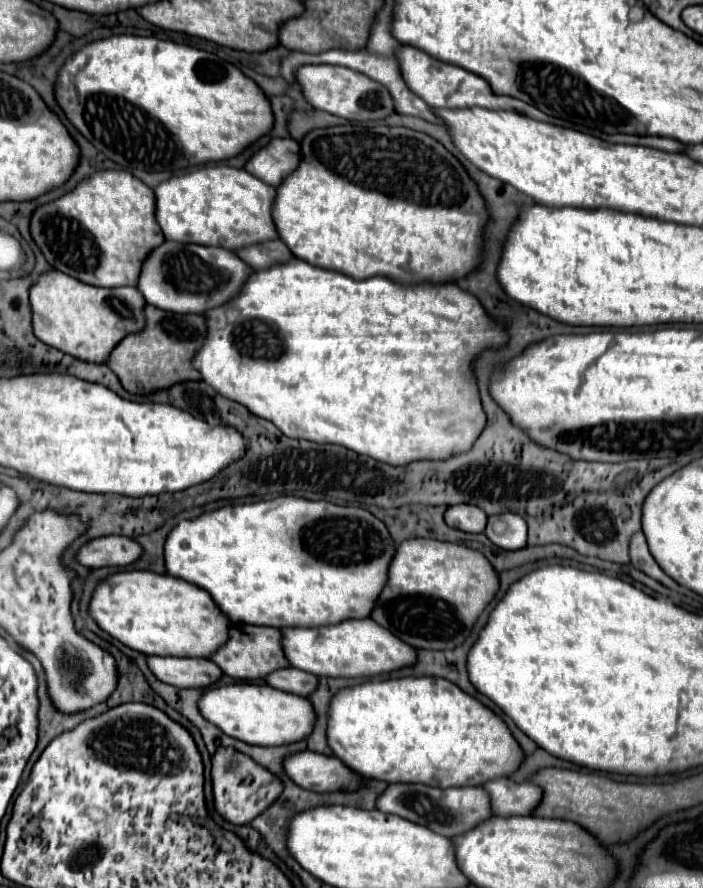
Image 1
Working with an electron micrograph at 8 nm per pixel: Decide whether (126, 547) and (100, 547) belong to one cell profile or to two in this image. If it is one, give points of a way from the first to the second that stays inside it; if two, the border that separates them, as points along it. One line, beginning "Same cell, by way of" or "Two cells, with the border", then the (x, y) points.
Same cell, by way of (125, 541)

